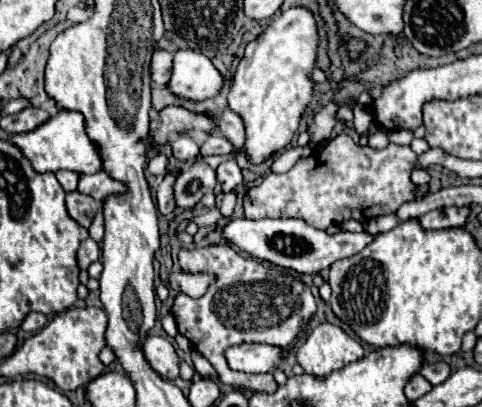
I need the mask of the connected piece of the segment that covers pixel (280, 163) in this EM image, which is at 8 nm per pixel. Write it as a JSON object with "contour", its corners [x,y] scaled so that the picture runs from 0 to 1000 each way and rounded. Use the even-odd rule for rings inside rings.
{"contour":[[[604,364],[604,369],[591,369],[591,373],[583,373],[583,378],[575,378],[575,388],[566,393],[566,403],[562,403],[562,423],[595,423],[608,403],[612,403],[612,393],[616,388],[629,388],[629,383],[641,383],[645,378],[645,369],[641,364]]]}

